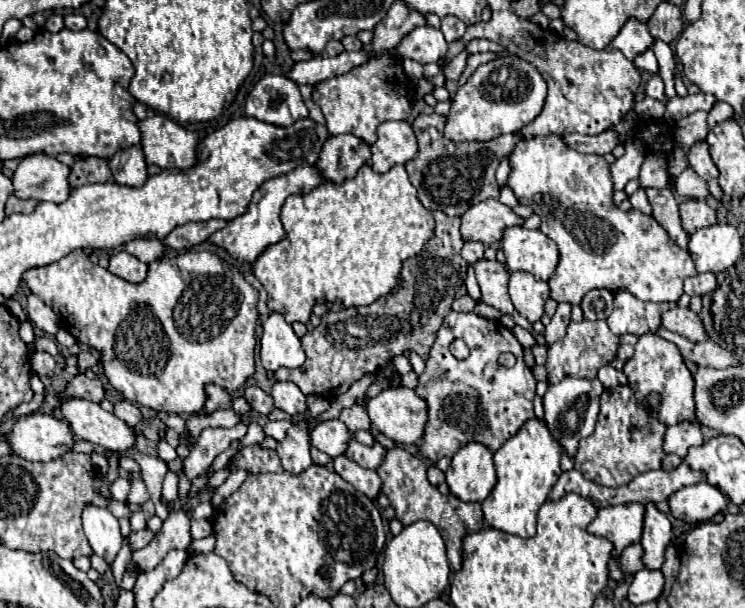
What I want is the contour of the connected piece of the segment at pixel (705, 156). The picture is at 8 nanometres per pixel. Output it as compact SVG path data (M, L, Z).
M699 142L695 144L691 150L689 150L689 166L701 176L707 180L707 186L709 186L709 192L711 196L721 202L723 206L729 206L729 200L727 196L723 194L723 190L719 188L719 172L717 172L717 166L713 164L711 156L709 156L709 146L707 142Z

